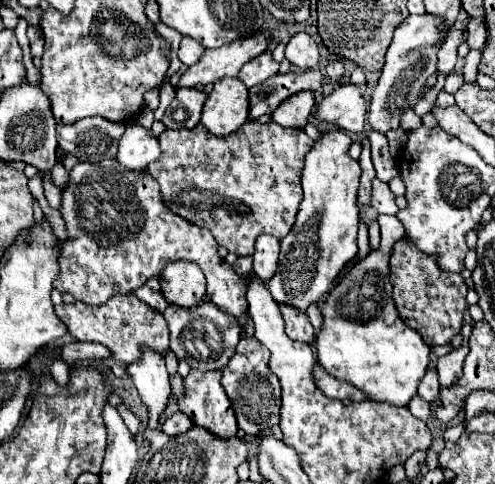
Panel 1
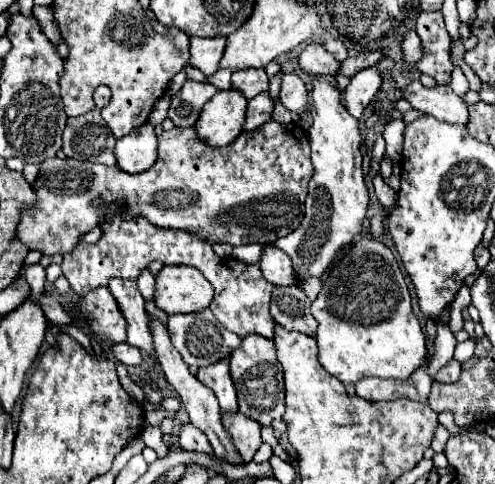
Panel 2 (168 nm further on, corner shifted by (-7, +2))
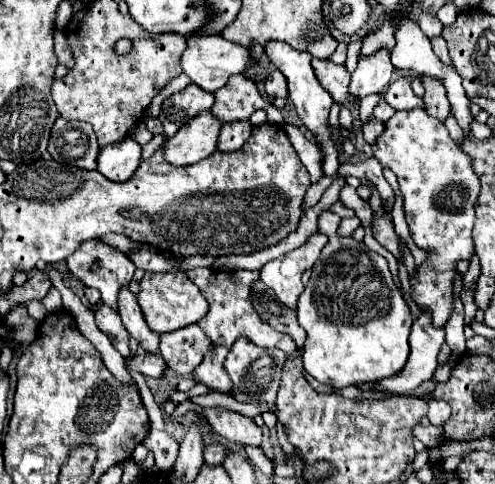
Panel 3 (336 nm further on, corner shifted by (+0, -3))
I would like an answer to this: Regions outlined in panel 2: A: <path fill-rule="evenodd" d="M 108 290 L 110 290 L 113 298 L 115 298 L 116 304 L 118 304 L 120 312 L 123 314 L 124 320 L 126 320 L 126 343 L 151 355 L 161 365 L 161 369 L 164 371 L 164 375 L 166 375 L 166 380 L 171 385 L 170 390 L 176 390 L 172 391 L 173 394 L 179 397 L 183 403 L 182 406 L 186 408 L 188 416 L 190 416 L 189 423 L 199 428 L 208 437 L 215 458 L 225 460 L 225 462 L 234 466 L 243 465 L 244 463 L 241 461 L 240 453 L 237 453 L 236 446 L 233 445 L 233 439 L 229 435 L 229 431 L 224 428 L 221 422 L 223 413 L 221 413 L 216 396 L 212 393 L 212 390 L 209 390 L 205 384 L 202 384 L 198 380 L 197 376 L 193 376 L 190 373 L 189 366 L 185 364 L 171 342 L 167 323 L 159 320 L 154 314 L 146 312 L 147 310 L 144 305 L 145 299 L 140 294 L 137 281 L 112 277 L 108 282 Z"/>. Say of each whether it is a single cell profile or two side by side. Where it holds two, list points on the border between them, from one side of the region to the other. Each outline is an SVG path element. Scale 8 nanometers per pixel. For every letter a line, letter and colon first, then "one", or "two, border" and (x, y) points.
A: two, border (149, 314), (147, 326), (150, 329), (155, 357)

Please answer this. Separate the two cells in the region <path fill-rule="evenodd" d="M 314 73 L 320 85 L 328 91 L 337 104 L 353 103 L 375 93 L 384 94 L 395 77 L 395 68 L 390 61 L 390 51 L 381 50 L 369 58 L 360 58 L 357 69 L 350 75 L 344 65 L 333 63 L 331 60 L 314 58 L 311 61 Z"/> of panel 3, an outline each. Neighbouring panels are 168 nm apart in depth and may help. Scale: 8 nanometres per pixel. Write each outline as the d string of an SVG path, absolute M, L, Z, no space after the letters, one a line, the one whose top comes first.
M381 50L369 58L360 58L356 68L350 75L349 85L349 94L356 100L375 93L383 95L395 77L390 51L387 50Z
M314 58L311 61L314 73L320 85L328 91L337 104L356 102L356 98L350 96L350 74L344 65L333 63L331 60Z

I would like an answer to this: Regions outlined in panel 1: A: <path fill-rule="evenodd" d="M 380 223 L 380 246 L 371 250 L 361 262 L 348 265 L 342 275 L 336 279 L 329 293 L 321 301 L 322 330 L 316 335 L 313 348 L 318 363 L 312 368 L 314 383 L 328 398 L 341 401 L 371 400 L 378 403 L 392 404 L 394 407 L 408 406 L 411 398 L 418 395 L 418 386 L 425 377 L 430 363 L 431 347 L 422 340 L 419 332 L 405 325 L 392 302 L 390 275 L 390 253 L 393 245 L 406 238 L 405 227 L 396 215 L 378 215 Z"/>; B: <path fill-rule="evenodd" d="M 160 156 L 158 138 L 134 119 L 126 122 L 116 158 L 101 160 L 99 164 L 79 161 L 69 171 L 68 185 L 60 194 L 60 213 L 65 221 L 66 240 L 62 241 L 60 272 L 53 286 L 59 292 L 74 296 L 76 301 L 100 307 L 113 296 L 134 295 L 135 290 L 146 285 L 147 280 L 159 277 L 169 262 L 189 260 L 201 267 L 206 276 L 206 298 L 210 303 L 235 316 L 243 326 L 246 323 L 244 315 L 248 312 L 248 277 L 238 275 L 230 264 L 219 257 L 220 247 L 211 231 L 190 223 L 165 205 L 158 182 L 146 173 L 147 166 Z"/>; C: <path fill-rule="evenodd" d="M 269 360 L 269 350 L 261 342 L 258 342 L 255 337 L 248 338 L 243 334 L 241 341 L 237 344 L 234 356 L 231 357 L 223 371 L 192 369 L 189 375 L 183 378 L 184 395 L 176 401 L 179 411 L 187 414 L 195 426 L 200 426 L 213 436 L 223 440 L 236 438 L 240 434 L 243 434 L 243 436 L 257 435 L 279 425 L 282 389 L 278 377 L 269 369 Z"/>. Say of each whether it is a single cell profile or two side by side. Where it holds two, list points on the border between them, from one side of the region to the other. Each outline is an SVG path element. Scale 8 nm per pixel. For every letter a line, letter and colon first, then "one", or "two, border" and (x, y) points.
A: two, border (318, 362), (338, 379), (352, 383), (368, 399)
B: two, border (115, 159), (127, 167), (145, 169)
C: two, border (222, 371), (220, 383), (234, 411), (236, 423), (241, 433)

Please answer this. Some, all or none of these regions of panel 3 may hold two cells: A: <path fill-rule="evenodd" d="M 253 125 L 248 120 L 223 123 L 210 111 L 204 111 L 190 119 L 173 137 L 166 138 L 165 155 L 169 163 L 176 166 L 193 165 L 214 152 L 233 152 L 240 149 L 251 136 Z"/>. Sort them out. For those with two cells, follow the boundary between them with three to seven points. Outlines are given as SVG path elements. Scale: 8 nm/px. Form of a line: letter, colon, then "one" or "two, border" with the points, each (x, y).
A: two, border (224, 123), (220, 127), (217, 137), (217, 150)

